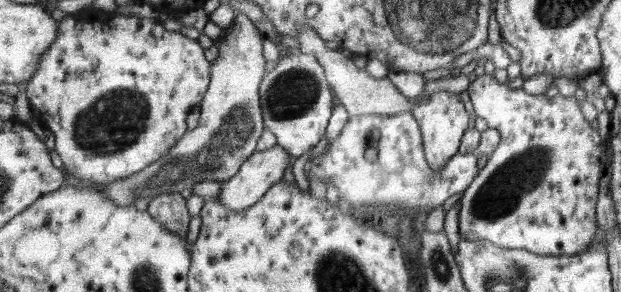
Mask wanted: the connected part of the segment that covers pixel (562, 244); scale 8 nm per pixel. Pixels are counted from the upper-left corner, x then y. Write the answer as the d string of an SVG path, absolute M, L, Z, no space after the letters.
M485 74L477 77L468 86L470 94L471 109L475 117L480 116L486 120L489 128L496 129L500 133L500 142L484 168L482 168L477 178L470 183L470 186L464 191L460 201L460 211L458 212L458 228L462 240L488 240L502 248L522 249L526 248L528 252L534 252L542 256L574 256L583 253L592 246L592 240L596 238L599 225L597 224L596 208L598 190L600 190L600 160L604 156L604 146L600 134L590 126L590 122L584 120L580 106L576 104L576 96L564 98L558 94L555 97L549 97L545 93L534 95L524 92L522 89L510 88L508 85L500 84L492 74Z

